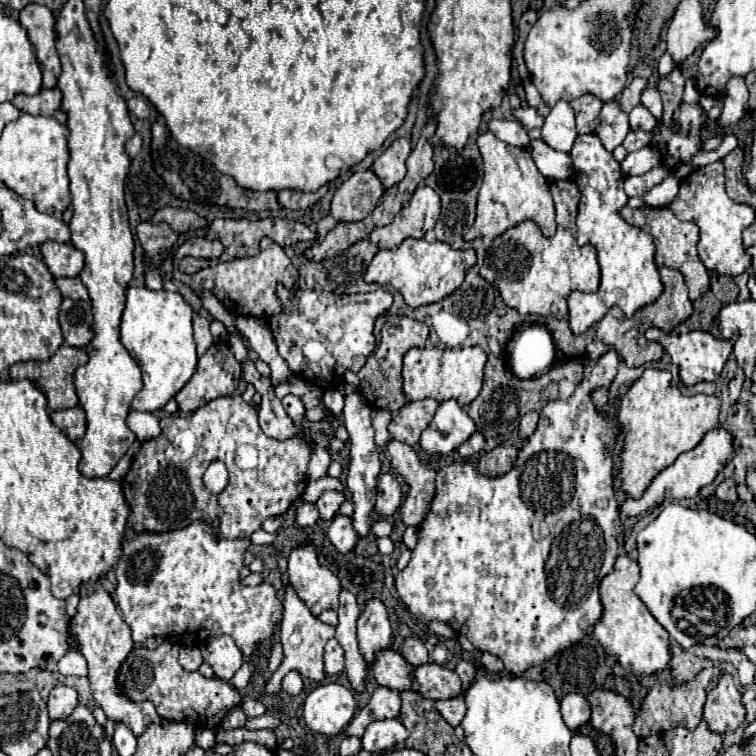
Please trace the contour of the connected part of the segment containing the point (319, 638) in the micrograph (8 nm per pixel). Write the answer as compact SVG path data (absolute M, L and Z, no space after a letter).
M286 586L284 592L284 616L280 622L280 640L284 644L284 660L280 664L280 668L274 672L274 676L265 683L265 692L269 695L276 695L281 689L281 681L290 672L290 670L300 670L300 674L308 674L310 680L314 682L322 682L326 678L324 672L324 646L330 638L334 638L336 628L328 626L324 622L320 622L318 618L314 618L310 614L310 610L304 606L304 602L296 596L296 592L292 590L292 586Z

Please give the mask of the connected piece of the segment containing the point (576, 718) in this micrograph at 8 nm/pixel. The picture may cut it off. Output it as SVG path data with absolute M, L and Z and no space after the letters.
M568 694L560 702L564 724L574 732L590 720L590 706L582 694Z

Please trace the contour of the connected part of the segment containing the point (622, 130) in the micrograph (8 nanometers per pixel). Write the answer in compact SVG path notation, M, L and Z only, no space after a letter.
M616 100L606 102L596 118L596 130L594 130L600 138L600 142L604 144L604 148L612 152L616 146L622 144L628 130L630 130L628 114L618 106Z

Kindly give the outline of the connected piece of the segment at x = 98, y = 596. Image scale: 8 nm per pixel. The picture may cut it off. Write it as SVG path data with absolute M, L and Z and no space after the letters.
M94 590L88 598L80 600L78 614L72 618L72 634L80 644L80 652L88 660L88 678L92 684L94 700L102 706L106 716L116 724L124 722L134 732L134 736L140 736L148 724L160 724L162 718L158 716L152 702L130 702L118 688L118 668L130 654L134 642L128 624L122 620L118 606L106 590Z

